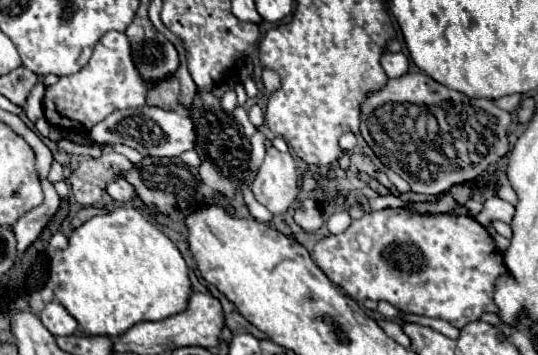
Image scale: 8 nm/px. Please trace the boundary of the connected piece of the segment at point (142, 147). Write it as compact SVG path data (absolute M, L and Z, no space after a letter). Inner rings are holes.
M150 105L114 111L104 121L96 123L90 135L92 135L90 139L98 145L122 143L146 157L178 157L182 151L194 147L194 125L188 115L178 115L176 111L150 107Z

